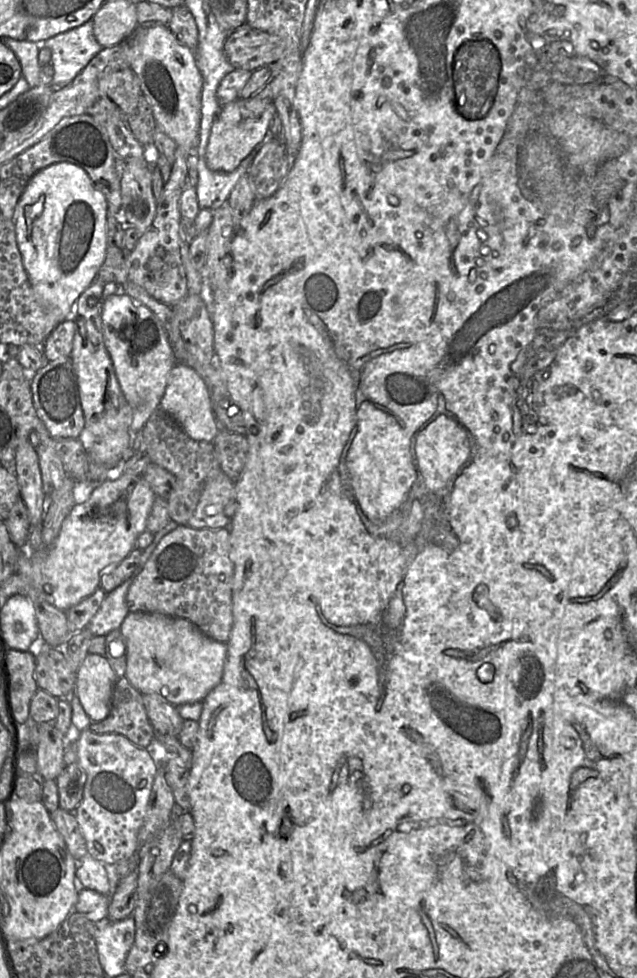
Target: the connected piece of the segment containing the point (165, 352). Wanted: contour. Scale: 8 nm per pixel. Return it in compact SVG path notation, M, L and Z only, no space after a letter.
M128 294L111 295L104 298L102 306L102 330L105 347L113 362L114 370L121 390L131 406L134 424L132 430L140 425L143 428L149 418L160 409L168 375L177 364L169 343L166 323L142 303L136 302Z

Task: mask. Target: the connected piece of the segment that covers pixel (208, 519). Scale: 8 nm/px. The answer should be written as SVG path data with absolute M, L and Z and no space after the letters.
M216 469L207 477L199 503L187 526L212 530L229 528L235 510L235 482L221 469Z

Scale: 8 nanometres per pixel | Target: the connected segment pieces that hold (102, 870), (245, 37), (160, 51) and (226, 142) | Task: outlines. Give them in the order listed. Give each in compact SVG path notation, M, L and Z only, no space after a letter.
M89 854L78 861L76 879L80 887L108 897L112 896L120 882L114 865L105 865Z
M247 22L228 34L224 52L234 69L251 72L270 66L282 53L284 45L275 35L250 27Z
M161 23L138 24L142 26L130 51L130 68L137 76L142 94L150 103L157 123L176 145L197 156L202 120L203 76L194 50L182 44L168 25Z
M236 98L224 104L212 124L204 156L208 168L217 172L233 171L267 135L270 135L269 127L275 114L273 103L259 102L257 98Z

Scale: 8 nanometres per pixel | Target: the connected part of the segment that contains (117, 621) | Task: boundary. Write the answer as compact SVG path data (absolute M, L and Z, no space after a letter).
M133 578L126 580L115 590L106 594L97 614L86 627L94 636L106 636L120 627L130 613L126 596Z

